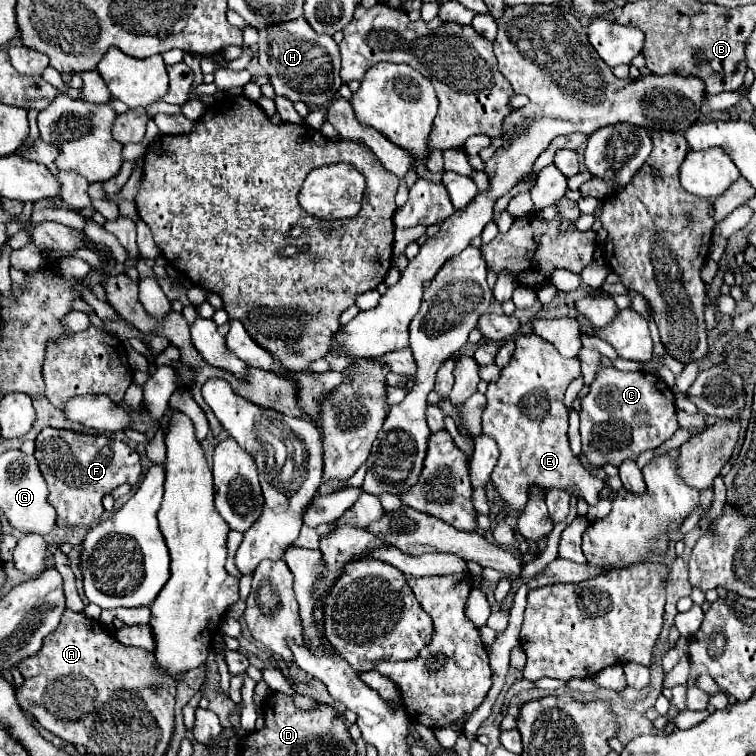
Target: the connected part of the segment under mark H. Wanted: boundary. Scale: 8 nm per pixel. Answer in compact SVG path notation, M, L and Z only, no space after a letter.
M303 17L293 19L289 23L277 23L273 27L267 27L265 31L257 31L257 33L259 33L259 43L257 43L259 65L269 75L269 81L277 95L283 95L291 101L303 101L311 107L327 107L337 97L337 91L343 85L343 79L339 75L339 71L341 71L339 45L333 41L331 35L317 35L317 31L313 31L313 27L309 27L309 23L305 23Z

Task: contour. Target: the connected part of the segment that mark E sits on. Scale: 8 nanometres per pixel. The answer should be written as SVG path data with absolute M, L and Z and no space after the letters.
M533 333L515 337L515 345L509 365L501 371L499 381L489 383L485 393L487 407L483 413L483 433L493 437L499 445L499 461L491 473L495 489L501 499L515 509L525 507L531 485L539 485L541 489L559 487L571 495L583 497L587 505L597 505L599 493L609 489L609 485L589 475L579 457L571 453L567 439L567 409L563 405L563 395L569 383L581 377L579 359L561 357L551 343Z

